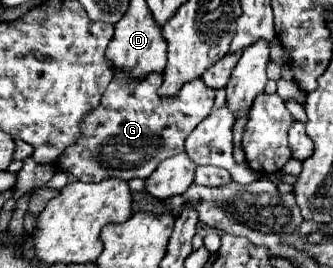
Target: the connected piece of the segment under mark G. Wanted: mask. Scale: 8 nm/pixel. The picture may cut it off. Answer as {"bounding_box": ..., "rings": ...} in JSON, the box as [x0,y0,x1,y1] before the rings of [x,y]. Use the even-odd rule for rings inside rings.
{"bounding_box":[60,70,214,182],"rings":[[[116,70],[100,106],[82,120],[82,138],[78,140],[78,146],[66,150],[60,168],[82,182],[100,182],[102,178],[148,178],[158,162],[184,152],[186,136],[214,106],[214,88],[206,86],[202,78],[196,78],[182,86],[176,96],[166,98],[158,94],[160,86],[162,74],[132,78],[130,74]]]}

